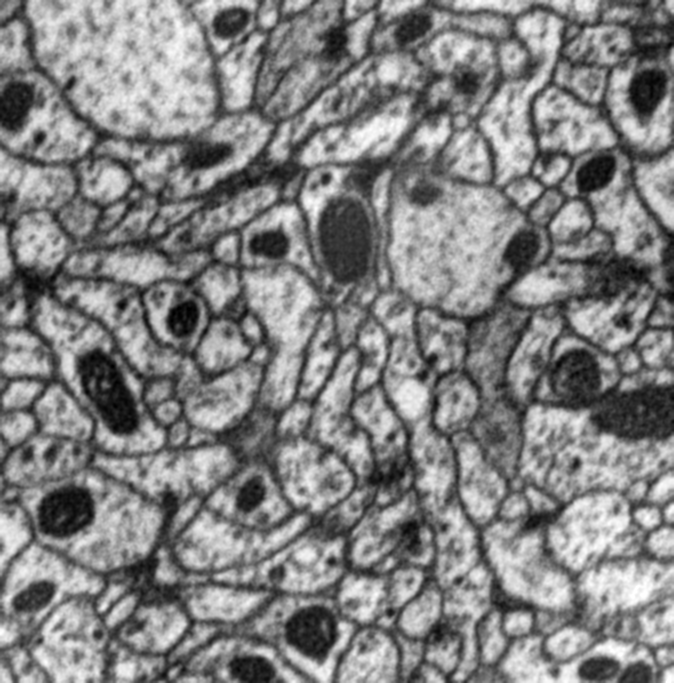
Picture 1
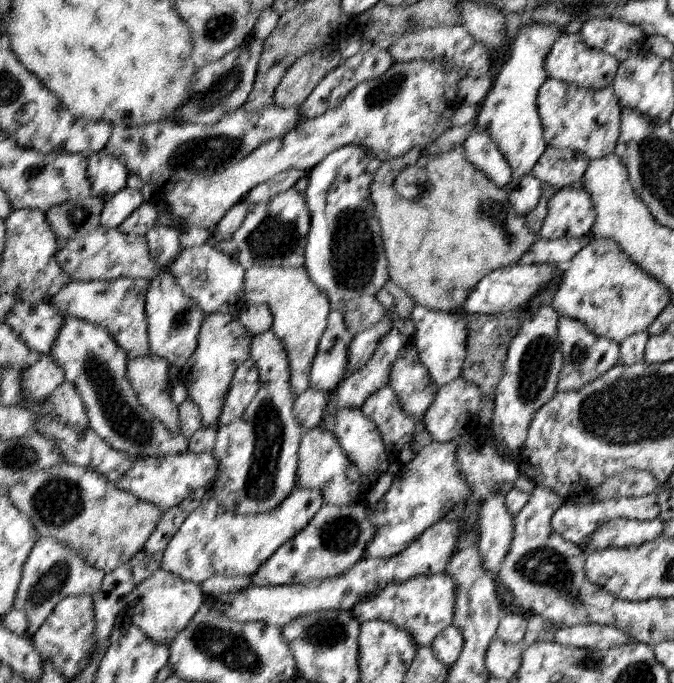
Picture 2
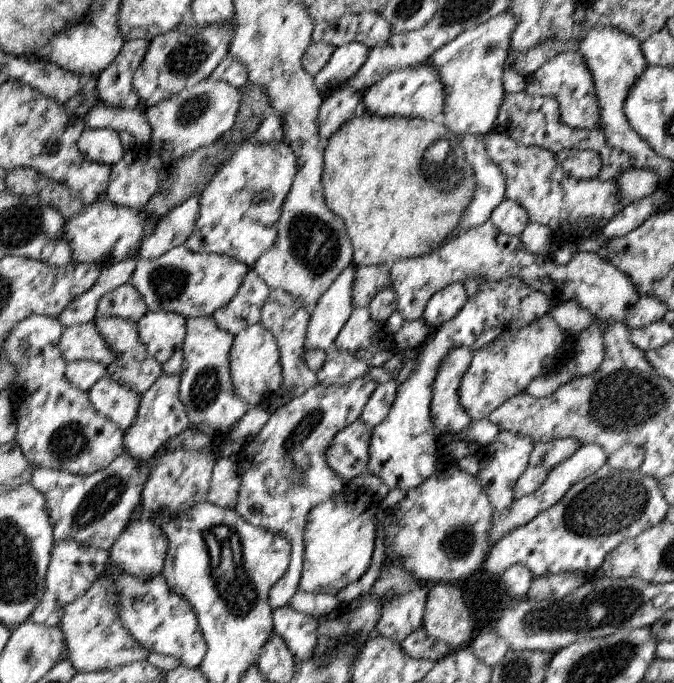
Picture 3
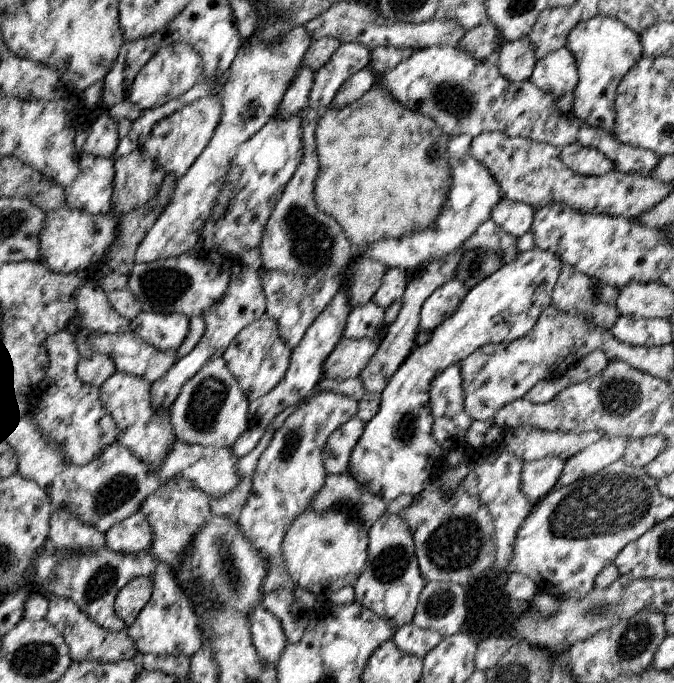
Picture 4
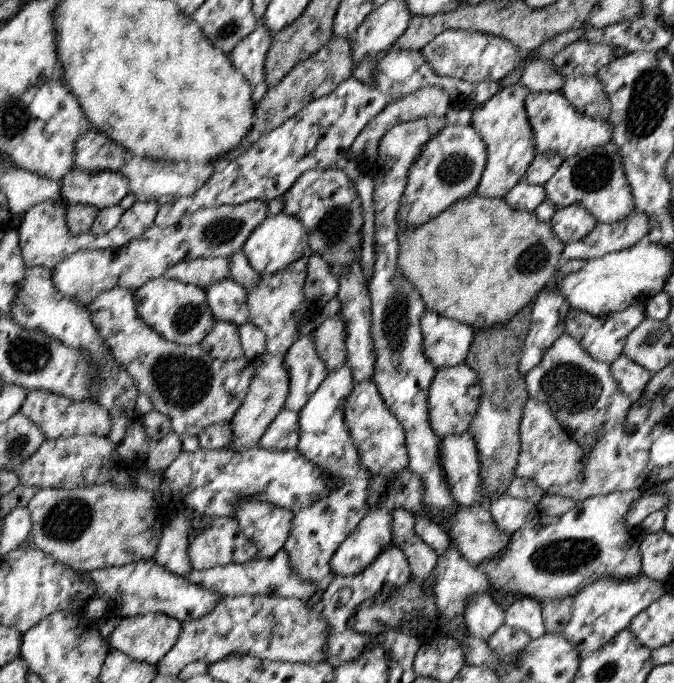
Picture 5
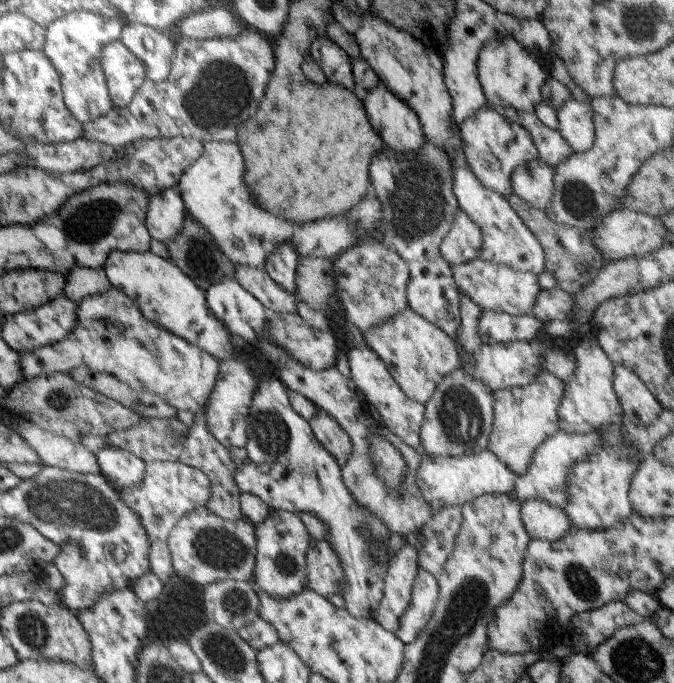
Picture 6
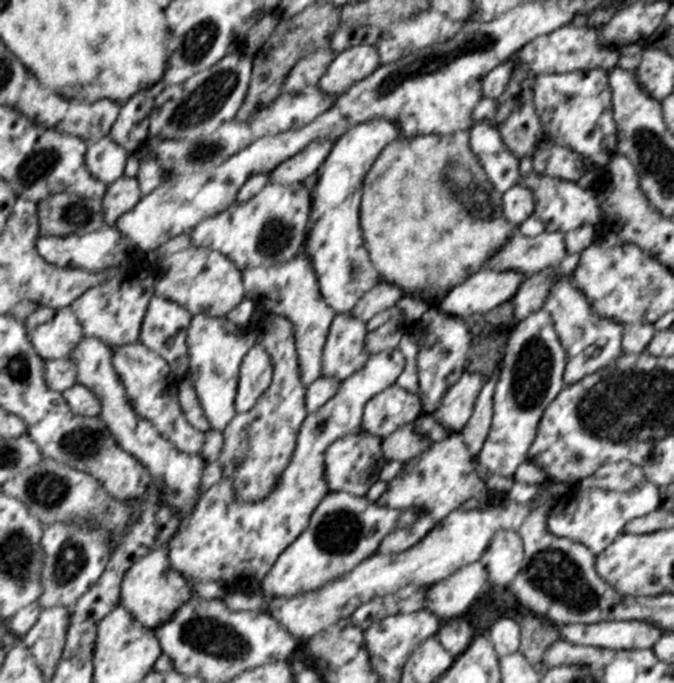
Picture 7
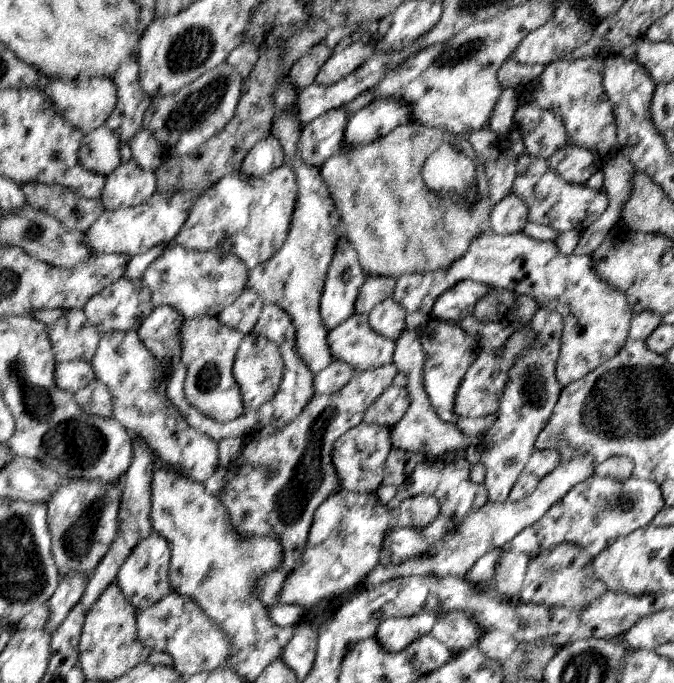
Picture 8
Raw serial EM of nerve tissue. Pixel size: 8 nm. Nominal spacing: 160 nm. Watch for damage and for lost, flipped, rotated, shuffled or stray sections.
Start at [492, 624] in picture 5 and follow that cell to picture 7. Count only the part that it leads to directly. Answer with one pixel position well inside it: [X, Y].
[518, 676]

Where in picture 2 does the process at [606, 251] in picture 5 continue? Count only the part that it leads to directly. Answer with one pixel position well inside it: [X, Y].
[558, 252]

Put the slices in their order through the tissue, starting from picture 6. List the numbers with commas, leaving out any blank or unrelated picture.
6, 4, 3, 8, 7, 2, 1, 5

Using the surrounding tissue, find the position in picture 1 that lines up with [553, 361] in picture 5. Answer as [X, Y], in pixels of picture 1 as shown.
[553, 361]

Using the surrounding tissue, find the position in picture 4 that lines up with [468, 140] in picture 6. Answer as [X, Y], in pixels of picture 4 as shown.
[205, 140]

